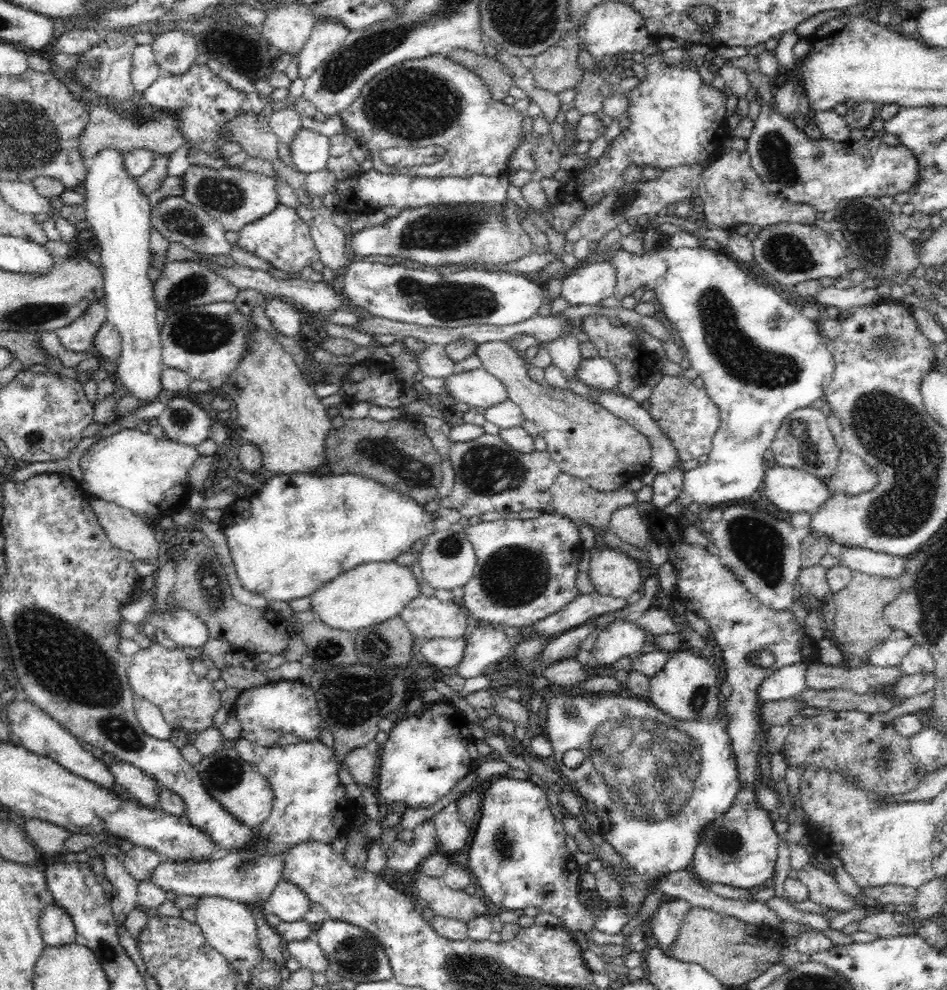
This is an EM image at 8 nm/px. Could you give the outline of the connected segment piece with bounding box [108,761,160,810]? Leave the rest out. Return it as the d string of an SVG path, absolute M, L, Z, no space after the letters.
M122 761L108 764L108 769L112 771L114 780L126 788L142 806L149 810L160 807L160 793L158 793L160 784L154 777Z

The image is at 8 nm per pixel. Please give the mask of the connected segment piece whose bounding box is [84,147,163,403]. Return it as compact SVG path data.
M106 147L100 148L98 152L94 155L94 162L92 162L92 168L86 176L84 182L86 187L86 198L85 198L85 219L88 221L88 224L92 226L91 231L96 234L98 242L100 242L100 251L101 254L101 266L104 272L104 293L106 293L105 305L107 308L107 320L110 321L114 327L117 328L117 331L121 334L121 358L117 362L117 377L122 381L124 386L130 391L130 395L134 396L138 401L144 401L145 403L153 403L156 398L160 398L159 395L163 390L163 385L161 382L162 368L160 364L163 362L162 356L162 347L161 347L161 326L156 321L156 299L154 299L154 287L150 279L148 279L148 268L151 266L151 250L150 250L150 227L151 223L149 222L149 213L150 211L150 200L148 196L145 196L139 184L136 183L136 178L132 177L126 167L124 167L124 157L123 153L116 151L116 148Z

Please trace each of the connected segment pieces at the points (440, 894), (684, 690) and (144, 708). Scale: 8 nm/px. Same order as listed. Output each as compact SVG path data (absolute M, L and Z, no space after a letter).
M422 875L416 880L420 898L428 903L435 915L455 918L462 922L490 914L488 904L478 896L468 896L464 890L452 890L444 880Z
M676 648L675 651L668 652L668 656L667 656L667 659L665 660L664 668L661 668L660 672L656 672L656 674L654 674L654 676L650 678L649 700L652 701L652 703L656 704L656 707L662 709L664 713L670 713L670 715L672 715L676 719L680 719L683 721L692 719L693 717L700 717L700 716L712 717L714 715L717 715L718 713L718 710L717 710L719 705L718 702L723 701L723 700L718 700L718 688L714 686L714 684L716 684L716 676L714 676L714 674L716 674L716 670L714 670L714 666L712 666L712 664L708 664L708 662L706 662L706 660L704 660L702 656L698 656L698 654L694 654L694 652L692 652L692 650L688 650L688 648Z
M133 695L133 703L136 716L144 732L158 740L168 740L173 728L166 722L158 705L138 695Z

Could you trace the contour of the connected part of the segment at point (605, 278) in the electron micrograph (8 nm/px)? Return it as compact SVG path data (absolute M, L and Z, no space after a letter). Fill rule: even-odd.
M592 262L563 275L559 296L571 306L599 305L613 296L616 283L615 268L609 262Z

